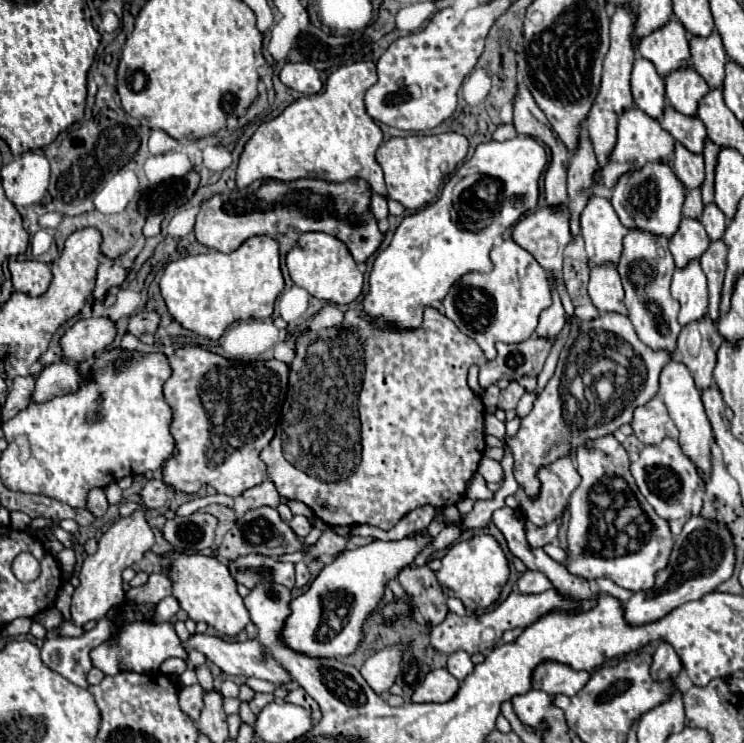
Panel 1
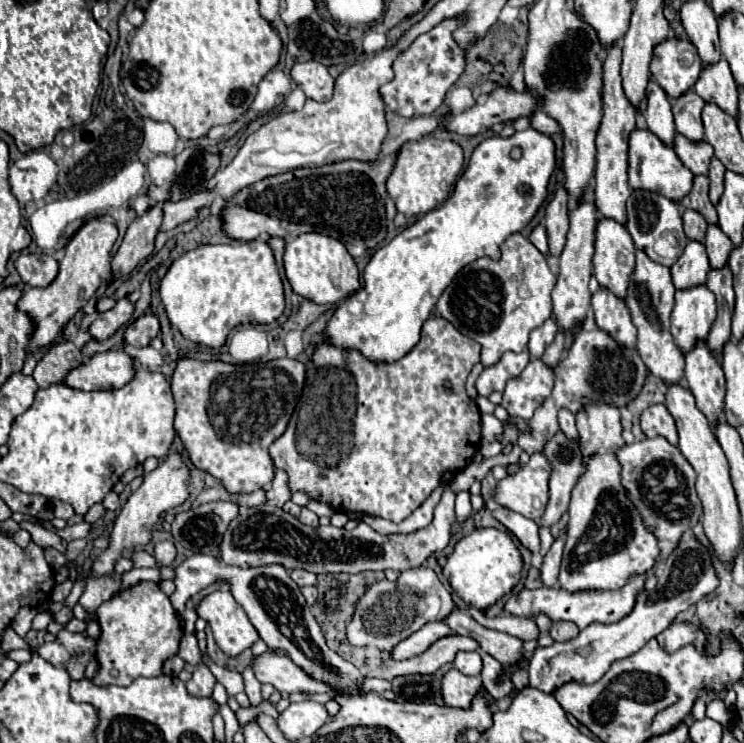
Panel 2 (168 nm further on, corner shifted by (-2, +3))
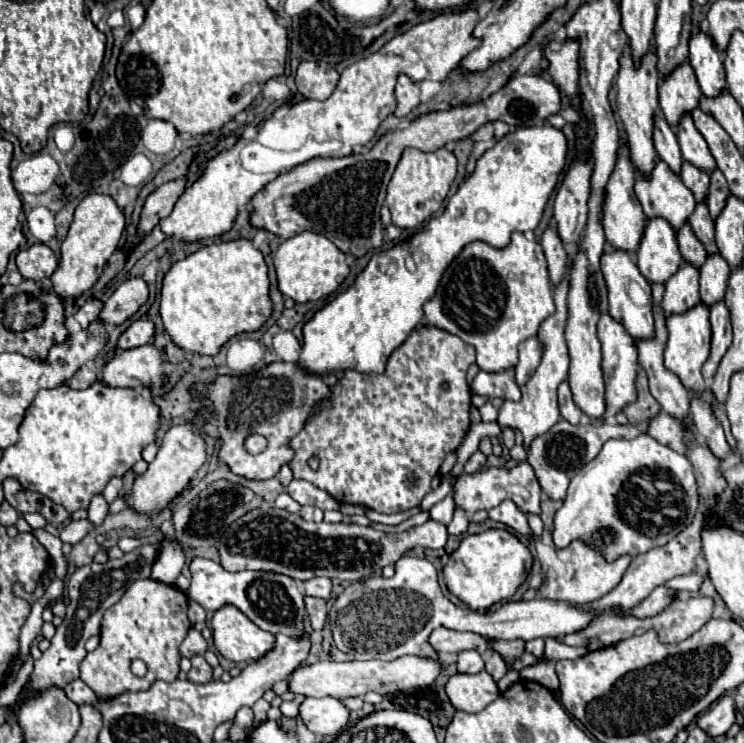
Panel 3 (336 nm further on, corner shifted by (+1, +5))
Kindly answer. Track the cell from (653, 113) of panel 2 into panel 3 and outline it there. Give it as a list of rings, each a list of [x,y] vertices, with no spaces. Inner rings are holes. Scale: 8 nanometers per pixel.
[[[664,115],[654,117],[654,147],[660,159],[666,161],[674,173],[680,173],[680,165],[682,165],[680,145],[678,145],[674,129],[664,119]]]

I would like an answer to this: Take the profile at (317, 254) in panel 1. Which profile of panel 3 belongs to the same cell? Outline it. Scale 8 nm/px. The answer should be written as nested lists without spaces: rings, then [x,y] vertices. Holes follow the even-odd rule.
[[[302,231],[282,241],[276,251],[274,265],[276,265],[278,287],[282,295],[294,299],[296,303],[318,301],[322,297],[332,295],[350,275],[350,267],[346,265],[346,255],[330,239],[312,231]]]

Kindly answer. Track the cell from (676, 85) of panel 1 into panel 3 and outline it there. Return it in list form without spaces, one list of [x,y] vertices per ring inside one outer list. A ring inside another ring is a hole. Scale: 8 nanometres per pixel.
[[[684,113],[680,117],[680,123],[676,127],[676,137],[678,137],[680,149],[682,149],[682,157],[686,161],[690,161],[692,165],[698,165],[704,171],[710,171],[716,167],[716,161],[704,141],[704,137],[696,129],[690,113]]]

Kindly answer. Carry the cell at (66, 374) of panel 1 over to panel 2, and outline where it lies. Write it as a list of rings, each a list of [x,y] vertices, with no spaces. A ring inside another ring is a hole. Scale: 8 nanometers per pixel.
[[[107,351],[87,359],[81,367],[69,371],[65,383],[81,391],[121,389],[135,375],[133,357],[123,351]]]

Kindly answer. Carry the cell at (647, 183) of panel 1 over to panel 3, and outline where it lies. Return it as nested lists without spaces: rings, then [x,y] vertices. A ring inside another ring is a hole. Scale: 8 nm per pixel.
[[[664,217],[646,219],[634,257],[640,273],[652,283],[666,283],[666,277],[678,271],[682,255],[678,249],[676,231]]]

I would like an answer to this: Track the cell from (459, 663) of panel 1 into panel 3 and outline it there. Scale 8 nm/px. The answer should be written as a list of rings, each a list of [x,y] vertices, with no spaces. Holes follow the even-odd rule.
[[[478,651],[458,653],[458,673],[480,673],[484,669],[484,659]]]

